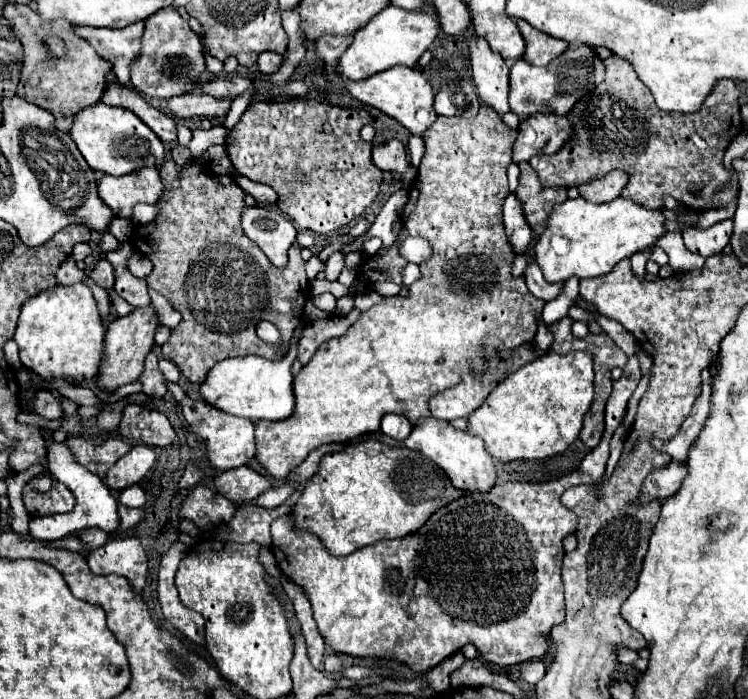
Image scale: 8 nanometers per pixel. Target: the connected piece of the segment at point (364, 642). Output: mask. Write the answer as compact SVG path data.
M629 356L621 378L613 382L613 392L605 408L605 432L599 446L585 456L577 472L559 480L543 484L503 482L487 494L467 494L465 498L453 500L431 514L417 532L405 538L381 540L371 546L363 546L343 558L327 554L317 536L295 530L291 516L277 518L271 524L273 556L283 576L301 586L309 598L313 620L317 622L325 644L329 644L335 652L349 656L397 660L413 672L427 672L429 668L435 668L469 642L477 646L483 660L497 666L513 666L543 658L545 640L541 634L551 632L553 626L565 620L561 584L561 562L565 552L561 540L577 528L577 514L561 504L561 494L573 486L599 482L609 458L609 440L625 416L627 400L639 380L639 360L637 356Z

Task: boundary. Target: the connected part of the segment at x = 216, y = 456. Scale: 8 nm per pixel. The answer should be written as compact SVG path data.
M169 384L169 390L177 404L181 406L181 412L191 426L191 430L201 438L201 442L207 448L207 462L217 468L217 470L231 470L247 464L255 456L255 424L249 422L247 418L237 418L229 416L221 410L213 410L209 404L203 400L191 400L177 384Z

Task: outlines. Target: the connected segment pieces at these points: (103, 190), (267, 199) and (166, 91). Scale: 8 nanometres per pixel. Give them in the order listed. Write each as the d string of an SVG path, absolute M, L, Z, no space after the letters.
M145 166L125 176L103 176L99 180L99 196L115 216L131 218L133 206L139 202L155 204L161 198L163 182L155 166Z
M235 174L235 182L261 204L273 204L277 200L277 192L273 188L269 188L267 184L263 184L263 182L253 182L253 180L249 180L241 174Z
M163 8L145 20L143 50L131 66L131 84L137 92L151 98L173 98L187 92L201 92L201 82L207 78L205 58L197 34L189 28L187 20L173 8Z

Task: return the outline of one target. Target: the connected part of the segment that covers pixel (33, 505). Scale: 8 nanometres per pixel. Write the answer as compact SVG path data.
M53 482L51 490L47 492L39 492L33 486L25 484L23 504L31 516L51 516L57 512L71 512L75 506L75 496L61 482Z

